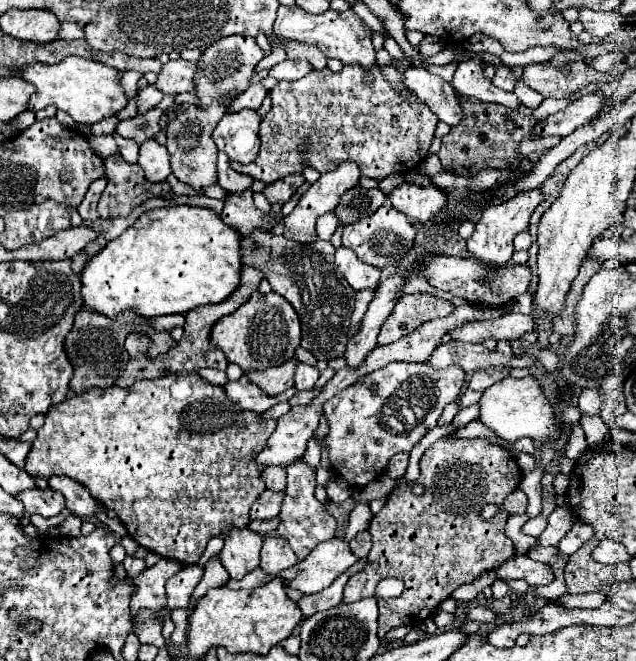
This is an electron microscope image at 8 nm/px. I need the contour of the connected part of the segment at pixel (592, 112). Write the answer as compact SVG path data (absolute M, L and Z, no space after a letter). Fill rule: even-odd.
M590 93L584 95L578 101L572 101L566 109L542 119L536 123L536 127L532 129L532 133L536 137L548 137L548 135L556 135L560 139L564 139L566 135L574 133L578 127L586 125L592 117L598 115L602 107L602 97Z

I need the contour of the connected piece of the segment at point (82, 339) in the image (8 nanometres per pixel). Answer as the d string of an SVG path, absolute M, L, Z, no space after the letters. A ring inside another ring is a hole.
M82 309L76 315L74 327L66 337L66 353L74 365L74 377L70 381L70 389L76 395L82 395L92 387L110 387L118 377L122 365L128 363L128 353L124 349L126 337L130 333L142 331L144 327L146 327L146 319L130 311L118 313L116 319L110 319L92 309Z

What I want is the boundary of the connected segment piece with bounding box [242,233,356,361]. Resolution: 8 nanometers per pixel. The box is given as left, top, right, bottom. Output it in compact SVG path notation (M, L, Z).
M254 233L254 237L242 237L242 263L254 265L270 281L272 291L282 295L292 303L294 311L302 323L302 347L308 349L316 359L338 359L346 353L348 331L350 331L350 311L354 311L354 291L346 285L346 279L334 263L334 247L330 241L314 241L310 245L298 245L284 237L272 233Z

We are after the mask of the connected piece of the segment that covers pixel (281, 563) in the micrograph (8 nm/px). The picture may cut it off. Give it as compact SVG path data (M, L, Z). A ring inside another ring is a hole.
M268 537L268 539L264 539L260 567L268 575L278 575L280 571L292 567L296 561L298 559L296 559L294 551L290 549L290 545L286 543L286 539L282 539L282 537Z

